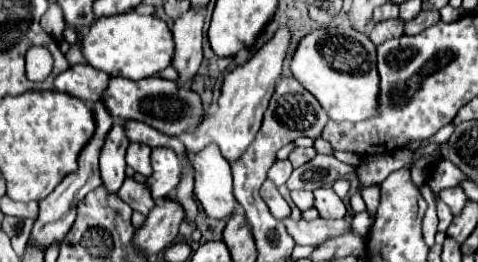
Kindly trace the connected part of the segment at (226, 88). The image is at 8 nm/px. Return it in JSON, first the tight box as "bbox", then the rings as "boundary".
{"bbox":[177,26,291,162],"boundary":[[[281,26],[273,38],[261,46],[243,66],[237,66],[231,70],[223,84],[221,84],[221,98],[219,98],[219,108],[215,114],[205,114],[205,118],[197,124],[197,128],[187,130],[185,134],[179,134],[177,138],[185,144],[187,152],[199,152],[207,144],[215,142],[221,148],[221,154],[233,162],[237,160],[247,146],[253,142],[255,134],[261,128],[261,118],[265,114],[265,106],[269,106],[269,98],[273,96],[273,90],[277,82],[281,80],[283,72],[283,62],[287,56],[291,44],[291,30],[289,26]]]}

